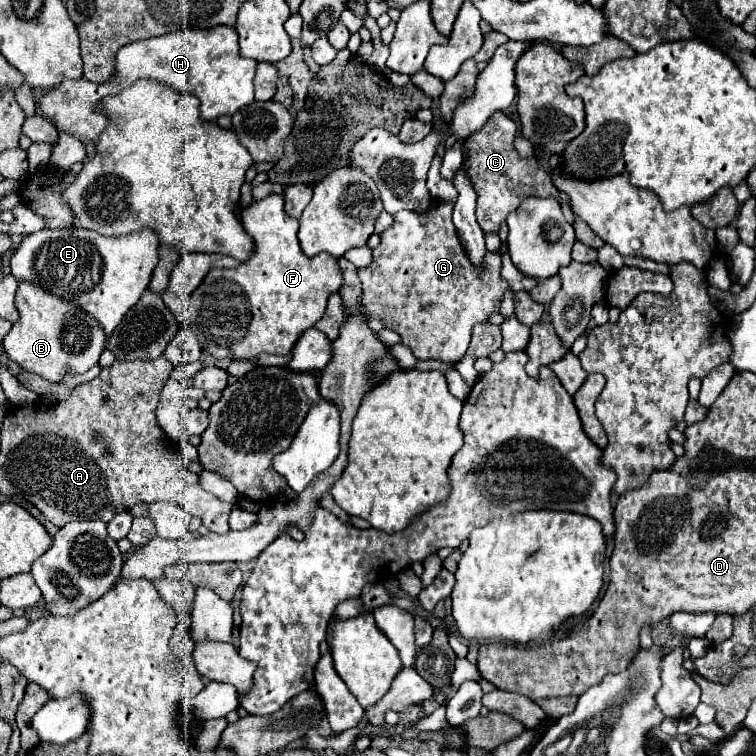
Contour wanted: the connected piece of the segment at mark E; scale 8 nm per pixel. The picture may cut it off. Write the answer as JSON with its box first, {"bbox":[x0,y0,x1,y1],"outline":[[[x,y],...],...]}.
{"bbox":[10,227,158,337],"outline":[[[82,227],[40,229],[24,237],[10,261],[10,269],[18,281],[30,281],[64,301],[80,305],[88,315],[96,317],[110,337],[128,309],[148,289],[158,263],[158,245],[158,235],[152,229],[122,237],[104,237]]]}

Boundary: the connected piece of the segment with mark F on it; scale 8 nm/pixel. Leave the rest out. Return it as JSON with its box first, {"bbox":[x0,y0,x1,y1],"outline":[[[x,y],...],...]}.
{"bbox":[190,195,342,359],"outline":[[[268,195],[260,201],[254,201],[240,213],[244,229],[256,241],[256,249],[250,261],[240,263],[234,269],[212,269],[202,285],[192,293],[190,311],[200,309],[200,315],[192,315],[194,319],[202,319],[202,331],[194,331],[200,345],[208,343],[208,353],[224,359],[246,359],[262,353],[288,355],[294,347],[296,339],[318,319],[322,319],[326,301],[332,293],[338,293],[342,285],[342,271],[338,261],[328,253],[318,253],[314,257],[306,257],[298,245],[298,219],[292,219],[284,211],[282,195]]]}

